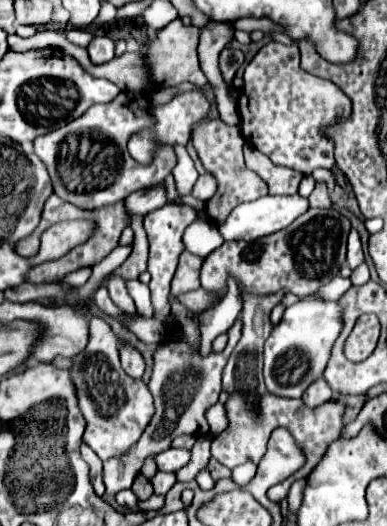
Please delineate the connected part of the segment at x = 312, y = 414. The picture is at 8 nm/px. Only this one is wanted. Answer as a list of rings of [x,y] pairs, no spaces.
[[[245,290],[241,292],[243,336],[237,342],[235,350],[231,352],[229,362],[223,370],[223,390],[231,394],[229,402],[225,404],[227,416],[229,416],[229,428],[213,438],[211,454],[215,460],[225,464],[227,468],[235,468],[237,464],[245,464],[245,462],[259,464],[267,452],[267,442],[269,442],[271,432],[283,426],[291,432],[293,440],[297,442],[297,446],[301,446],[301,452],[305,456],[305,464],[299,470],[299,478],[303,478],[315,468],[315,464],[325,454],[327,446],[333,440],[337,440],[337,436],[341,434],[343,414],[347,406],[345,402],[325,402],[317,408],[311,408],[303,400],[289,400],[289,398],[273,396],[267,392],[263,384],[263,344],[273,330],[269,314],[283,300],[285,294],[287,294],[285,290],[275,292],[275,294],[265,294],[265,296],[257,296]]]

